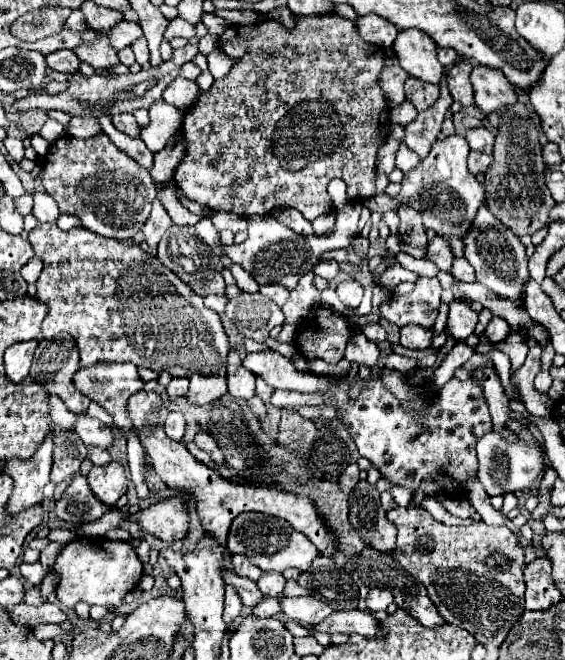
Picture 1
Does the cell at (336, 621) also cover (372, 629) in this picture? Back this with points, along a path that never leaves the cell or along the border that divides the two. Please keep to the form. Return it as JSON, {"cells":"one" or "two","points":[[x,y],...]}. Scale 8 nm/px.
{"cells":"one","points":[[362,623]]}

